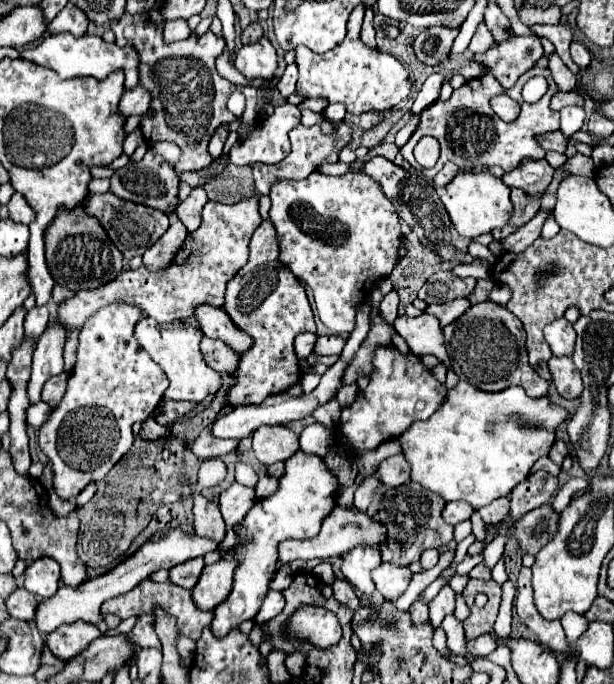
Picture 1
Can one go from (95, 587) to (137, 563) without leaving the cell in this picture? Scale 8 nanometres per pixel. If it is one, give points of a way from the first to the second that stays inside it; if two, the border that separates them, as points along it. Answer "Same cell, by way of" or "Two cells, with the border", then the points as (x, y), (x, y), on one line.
Same cell, by way of (116, 575)

